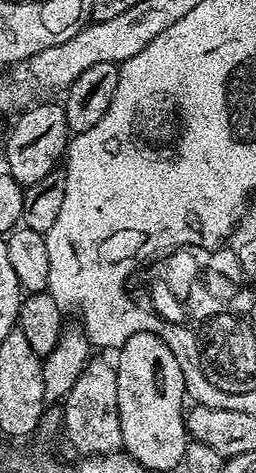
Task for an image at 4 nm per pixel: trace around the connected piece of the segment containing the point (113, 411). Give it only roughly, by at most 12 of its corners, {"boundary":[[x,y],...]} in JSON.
{"boundary":[[90,358],[63,400],[82,456],[122,450],[117,368]]}

